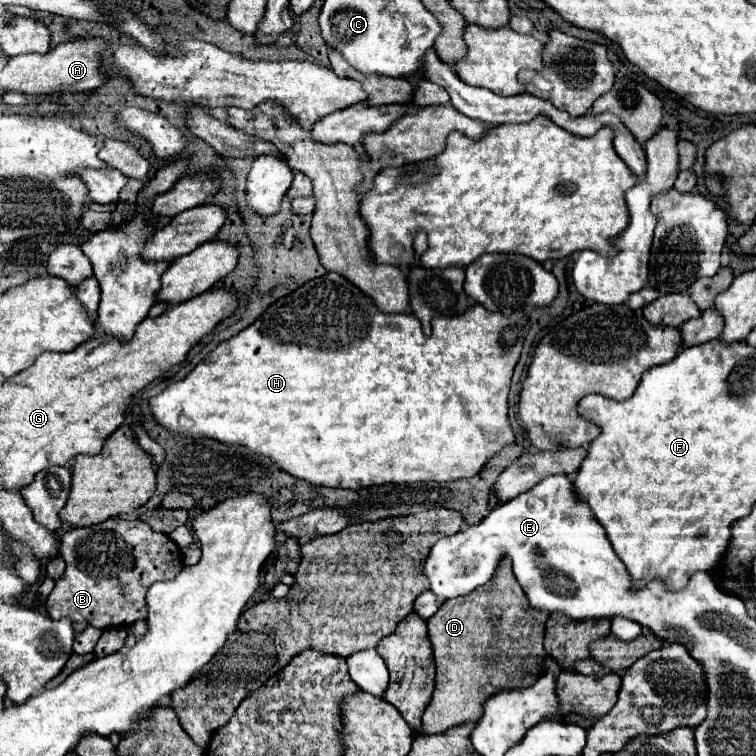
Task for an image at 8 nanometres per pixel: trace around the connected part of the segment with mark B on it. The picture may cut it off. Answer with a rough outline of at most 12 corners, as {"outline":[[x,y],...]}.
{"outline":[[140,520],[68,530],[46,608],[76,632],[146,618],[182,570]]}

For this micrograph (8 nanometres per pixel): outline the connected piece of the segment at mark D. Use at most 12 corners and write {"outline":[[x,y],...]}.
{"outline":[[508,562],[428,620],[436,688],[420,732],[476,722],[532,686],[546,612]]}

